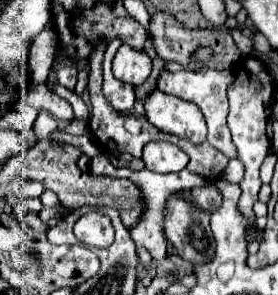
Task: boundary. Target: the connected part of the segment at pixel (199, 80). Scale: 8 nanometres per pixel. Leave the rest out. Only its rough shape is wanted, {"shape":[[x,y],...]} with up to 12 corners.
{"shape":[[162,70],[158,90],[194,102],[208,142],[238,158],[226,126],[232,70]]}

